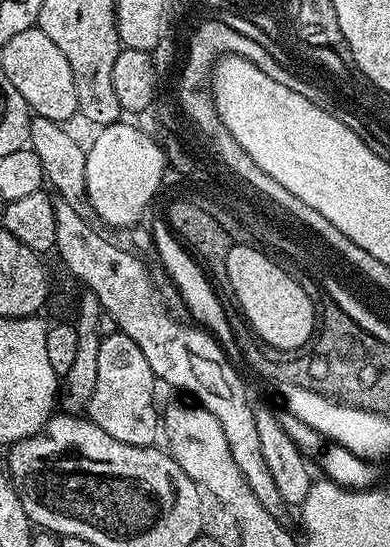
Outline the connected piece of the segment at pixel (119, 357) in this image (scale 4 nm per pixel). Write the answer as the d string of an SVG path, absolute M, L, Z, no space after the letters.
M122 333L105 334L100 339L100 347L98 348L98 376L94 383L94 396L90 400L86 411L86 417L88 421L98 424L98 428L102 428L102 432L106 432L106 436L114 436L114 440L122 440L122 444L134 444L135 446L156 446L158 440L156 437L161 437L162 434L162 422L152 411L152 401L156 398L156 386L158 387L158 379L156 374L150 368L150 363L146 361L146 356L142 352L142 348L138 348L138 344L134 344L134 340L130 340L130 336L126 336Z

